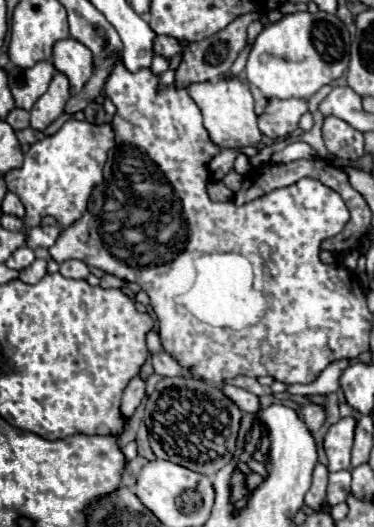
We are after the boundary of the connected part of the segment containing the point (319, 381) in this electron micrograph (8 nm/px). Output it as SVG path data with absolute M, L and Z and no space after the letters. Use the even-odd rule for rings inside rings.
M340 360L328 365L310 384L293 384L289 385L287 392L292 395L320 395L337 392L340 389L339 380L346 367L349 366L349 360Z

